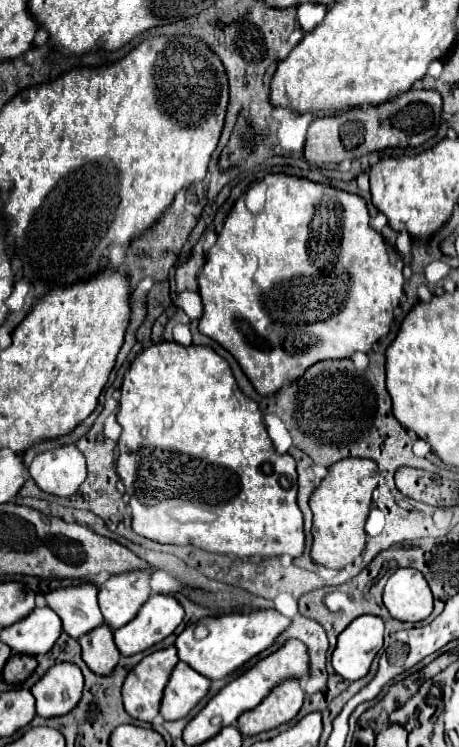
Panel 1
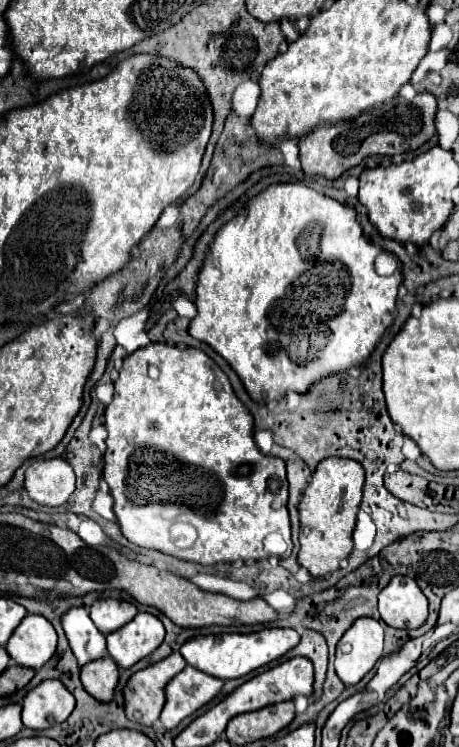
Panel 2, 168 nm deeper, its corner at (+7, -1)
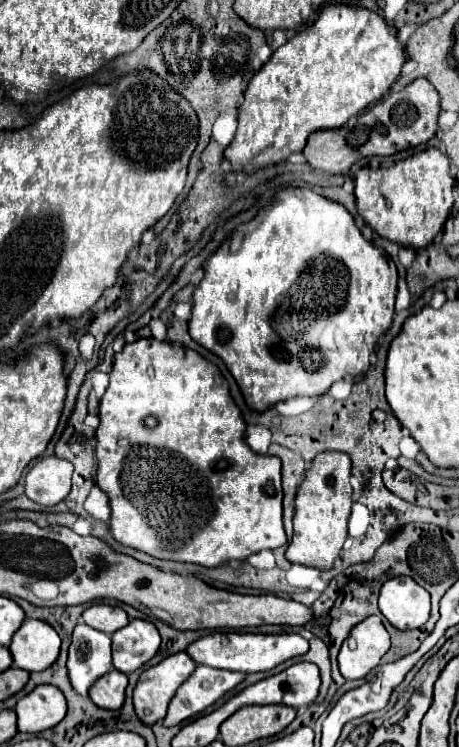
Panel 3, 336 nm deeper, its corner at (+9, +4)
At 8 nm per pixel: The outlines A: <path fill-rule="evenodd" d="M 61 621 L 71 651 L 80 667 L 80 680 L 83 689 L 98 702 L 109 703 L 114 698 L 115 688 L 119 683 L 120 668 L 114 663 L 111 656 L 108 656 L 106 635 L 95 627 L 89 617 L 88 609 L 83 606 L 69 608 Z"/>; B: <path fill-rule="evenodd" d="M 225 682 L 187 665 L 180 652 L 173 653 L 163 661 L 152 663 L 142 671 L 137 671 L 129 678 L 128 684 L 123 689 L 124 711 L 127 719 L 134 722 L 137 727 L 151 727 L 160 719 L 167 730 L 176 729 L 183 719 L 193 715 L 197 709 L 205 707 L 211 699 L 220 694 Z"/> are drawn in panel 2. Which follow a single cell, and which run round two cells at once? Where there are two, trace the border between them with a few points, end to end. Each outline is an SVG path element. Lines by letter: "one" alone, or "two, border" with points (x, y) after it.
A: two, border (107, 656), (91, 661), (80, 668)
B: two, border (186, 664), (164, 688), (165, 701), (159, 715), (160, 718)

